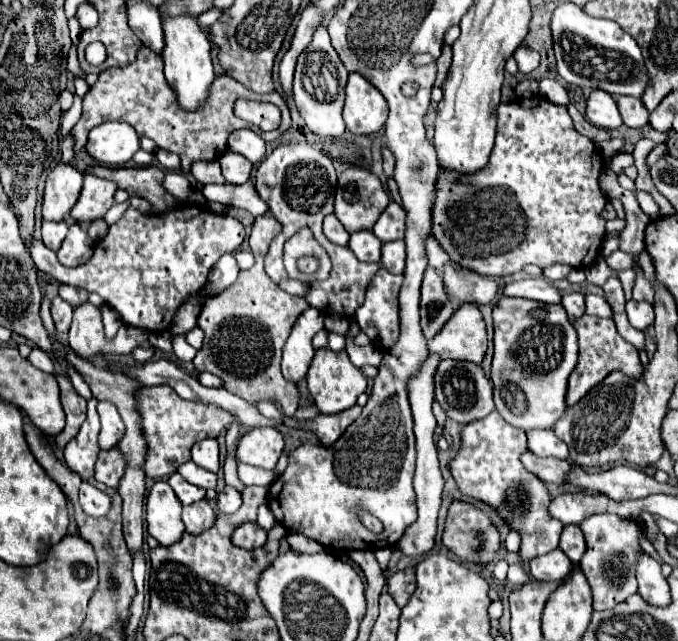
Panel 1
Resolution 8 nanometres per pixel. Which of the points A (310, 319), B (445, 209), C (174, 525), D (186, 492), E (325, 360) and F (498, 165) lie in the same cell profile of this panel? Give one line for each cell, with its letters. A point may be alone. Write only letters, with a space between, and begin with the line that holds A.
A
B F
C
D
E

